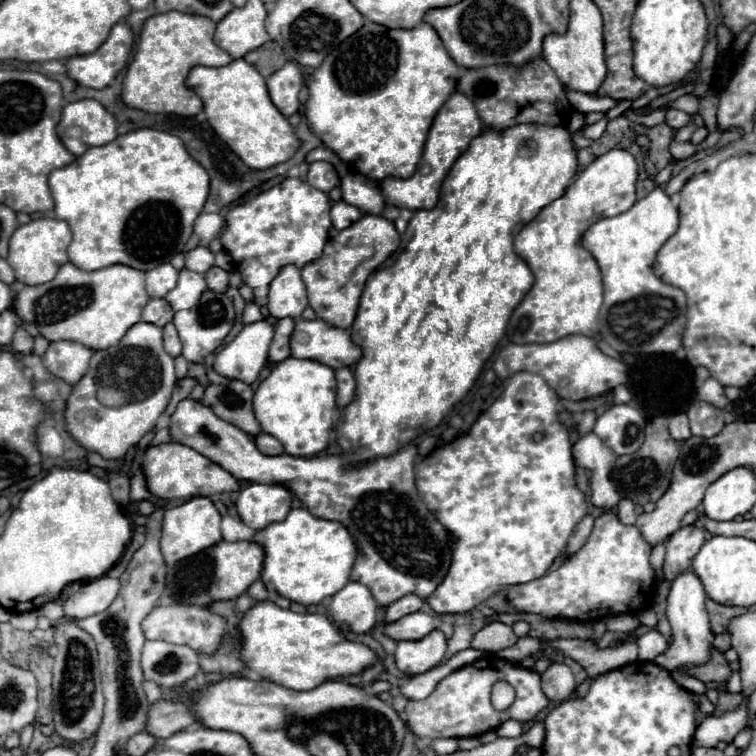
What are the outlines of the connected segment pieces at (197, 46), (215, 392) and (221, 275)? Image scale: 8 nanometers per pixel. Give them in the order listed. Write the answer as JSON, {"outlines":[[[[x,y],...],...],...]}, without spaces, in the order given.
{"outlines":[[[[166,12],[154,14],[144,22],[136,54],[124,76],[122,100],[144,112],[158,114],[180,114],[196,116],[202,110],[202,100],[198,94],[186,86],[188,72],[198,66],[224,66],[232,62],[232,56],[214,44],[216,24],[206,16]]],[[[240,380],[230,382],[228,386],[210,384],[204,392],[202,402],[210,406],[222,420],[238,426],[250,436],[260,434],[260,424],[252,412],[252,388]]],[[[212,266],[208,272],[206,272],[206,282],[208,282],[208,288],[214,290],[214,292],[226,292],[228,288],[228,272],[218,268],[218,266]]]]}

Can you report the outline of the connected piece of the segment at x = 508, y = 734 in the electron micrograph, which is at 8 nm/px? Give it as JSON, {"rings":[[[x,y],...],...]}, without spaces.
{"rings":[[[506,720],[496,728],[496,734],[504,738],[518,738],[522,734],[522,724],[518,720]]]}

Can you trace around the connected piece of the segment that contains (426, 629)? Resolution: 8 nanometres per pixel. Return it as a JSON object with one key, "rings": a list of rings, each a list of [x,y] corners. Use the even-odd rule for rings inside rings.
{"rings":[[[412,612],[392,624],[384,624],[384,634],[396,642],[400,640],[420,640],[436,628],[434,618],[424,612]]]}

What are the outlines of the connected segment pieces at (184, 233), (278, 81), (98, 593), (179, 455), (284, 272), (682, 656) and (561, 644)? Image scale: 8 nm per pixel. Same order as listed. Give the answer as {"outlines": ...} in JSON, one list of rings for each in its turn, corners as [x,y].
{"outlines":[[[[138,128],[104,146],[88,148],[72,164],[52,170],[48,186],[54,198],[56,218],[68,222],[74,234],[68,246],[72,264],[84,270],[100,270],[108,264],[128,264],[136,270],[152,270],[158,264],[170,262],[174,254],[184,250],[194,220],[208,198],[210,178],[204,166],[188,154],[178,136],[154,128]]],[[[286,62],[280,70],[276,70],[272,76],[268,76],[268,92],[274,102],[274,106],[284,114],[292,116],[298,112],[300,102],[298,102],[298,92],[302,88],[302,72],[296,62]]],[[[100,576],[96,580],[90,580],[82,584],[82,588],[76,590],[66,600],[64,612],[76,620],[104,612],[104,608],[108,608],[108,604],[112,604],[112,600],[116,598],[118,590],[120,590],[120,582],[116,578]]],[[[158,444],[146,450],[142,470],[148,482],[148,490],[158,498],[194,498],[194,496],[214,496],[222,492],[236,492],[240,488],[238,480],[228,474],[218,464],[212,464],[206,456],[200,456],[196,450],[182,444]]],[[[294,264],[284,266],[270,282],[268,310],[274,318],[298,318],[308,306],[306,288],[300,278],[300,270]]],[[[692,568],[684,570],[676,580],[672,582],[670,594],[668,594],[668,622],[672,626],[672,644],[666,652],[654,658],[654,662],[666,670],[678,670],[682,666],[698,666],[710,660],[710,648],[714,642],[714,634],[710,630],[708,614],[706,614],[706,592],[700,584],[698,576],[692,572]]],[[[578,638],[552,640],[550,644],[554,650],[580,662],[590,678],[596,678],[604,672],[622,668],[638,660],[638,646],[634,642],[622,642],[622,644],[616,644],[614,648],[604,648],[604,650],[596,648],[592,640],[578,640]]]]}

